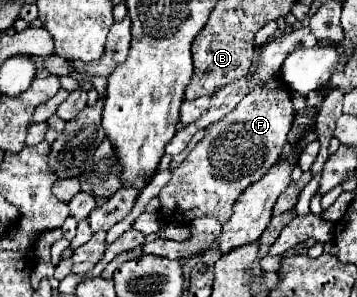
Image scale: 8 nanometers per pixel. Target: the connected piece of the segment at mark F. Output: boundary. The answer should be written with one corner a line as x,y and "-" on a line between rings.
301,27
265,43
255,71
249,73
249,93
229,115
205,127
205,137
195,145
185,161
173,169
171,181
161,189
161,215
165,219
171,217
171,221
189,225
193,219
213,213
221,223
225,223
231,217
235,199
277,163
295,119
291,95
283,83
279,83
277,73
283,63
283,55
287,55
295,43
307,43
307,47
313,47
317,39
311,35
309,27

